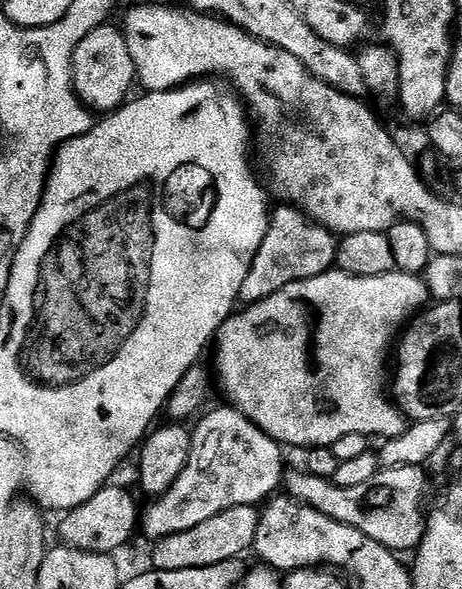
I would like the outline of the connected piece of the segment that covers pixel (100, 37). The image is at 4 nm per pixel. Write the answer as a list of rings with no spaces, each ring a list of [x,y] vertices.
[[[107,23],[96,27],[84,39],[80,39],[74,48],[72,75],[74,90],[78,92],[82,104],[91,111],[106,115],[127,100],[126,92],[135,88],[136,74],[126,37],[117,24]]]

